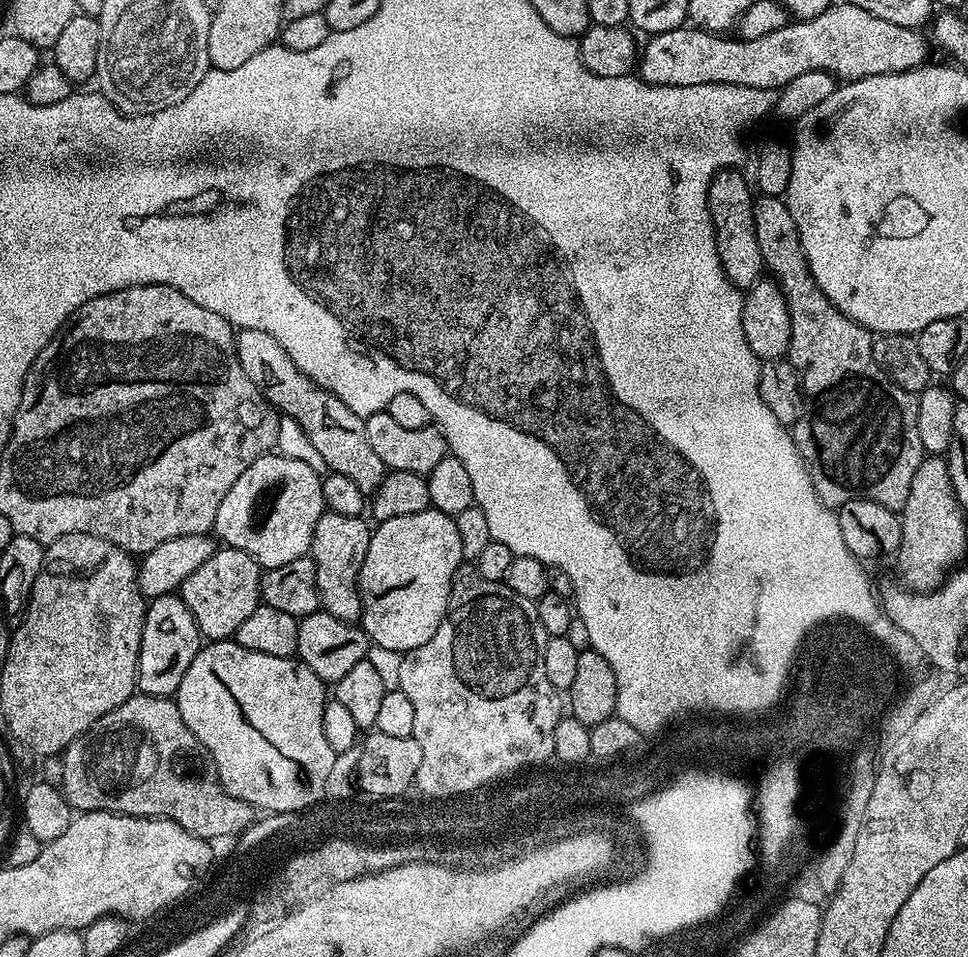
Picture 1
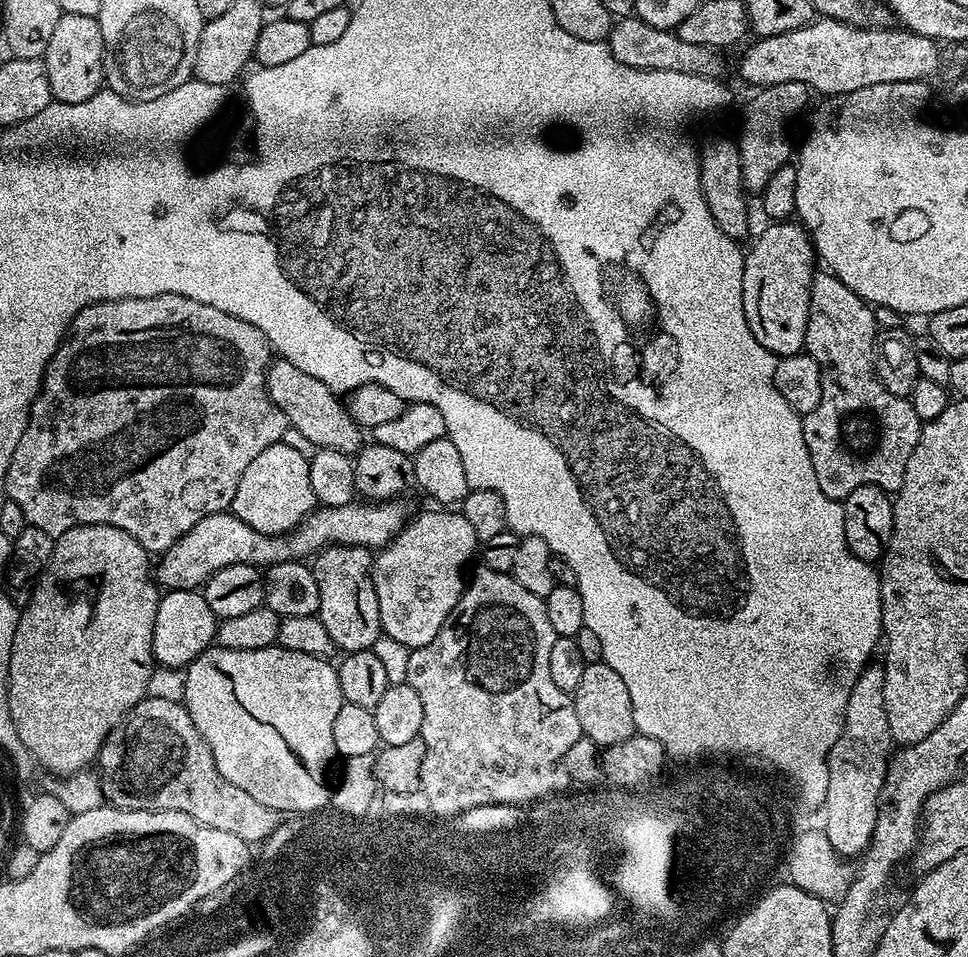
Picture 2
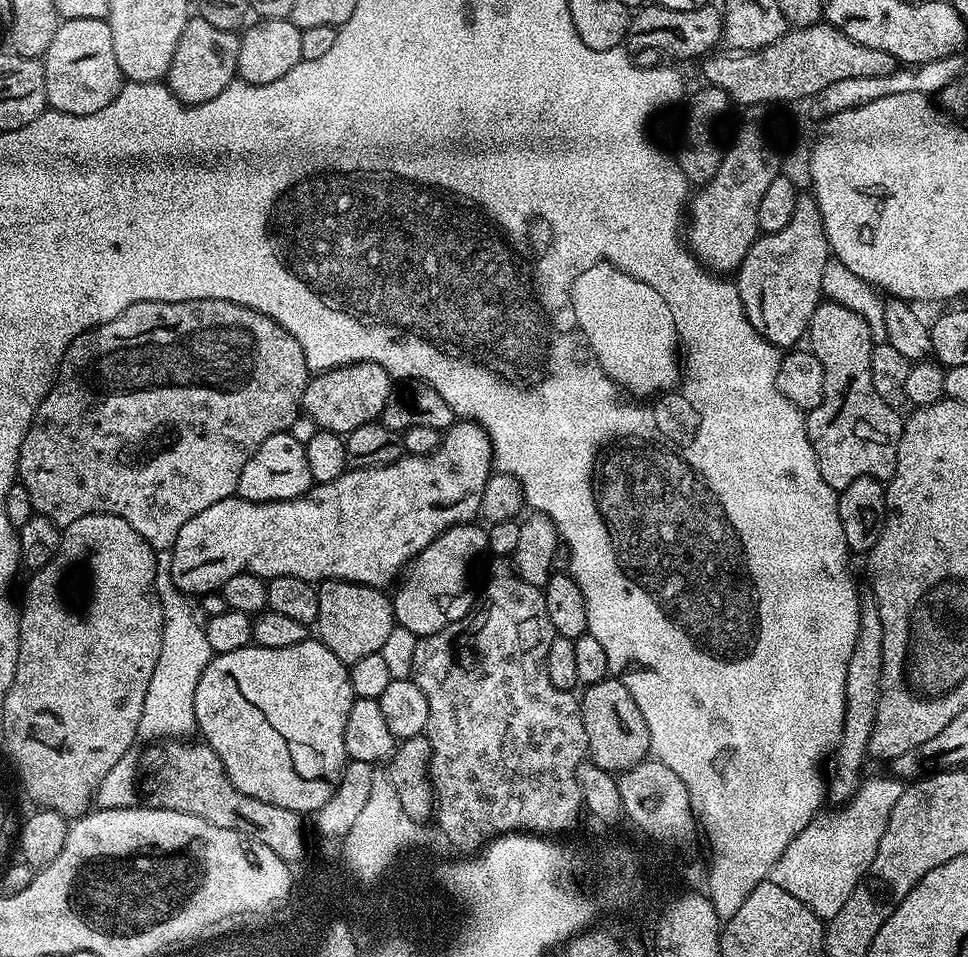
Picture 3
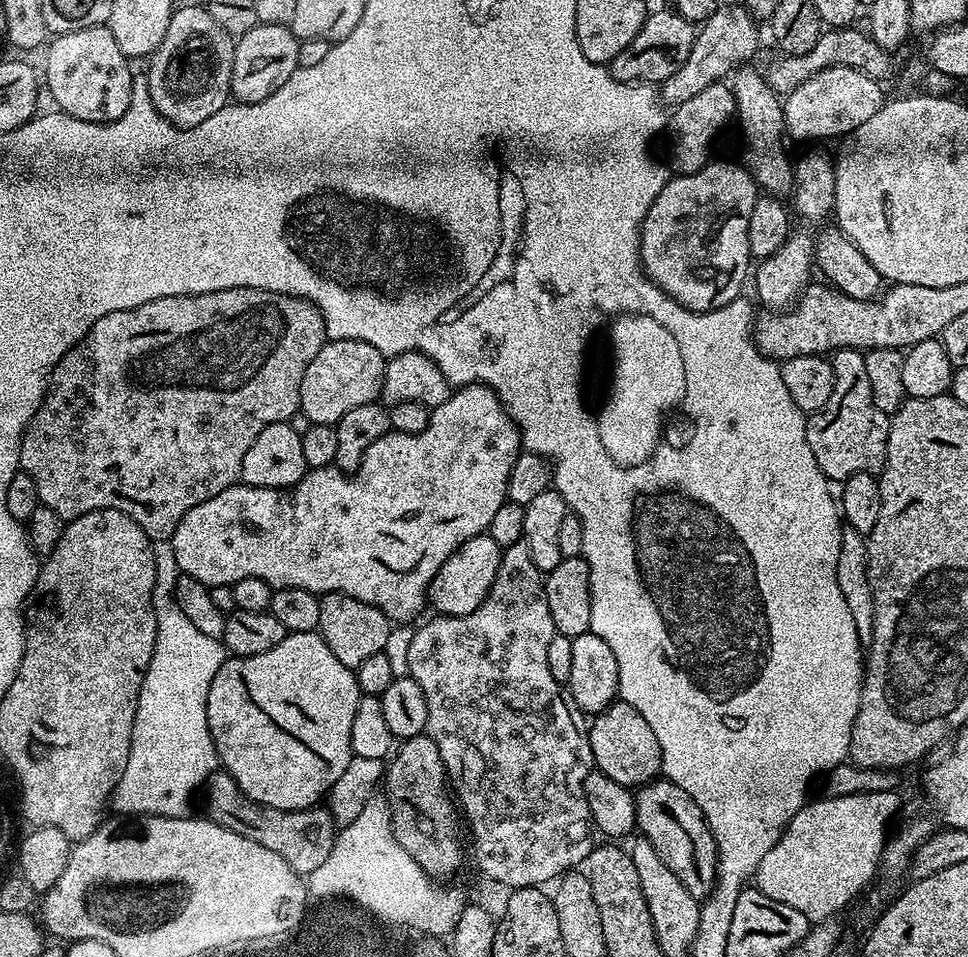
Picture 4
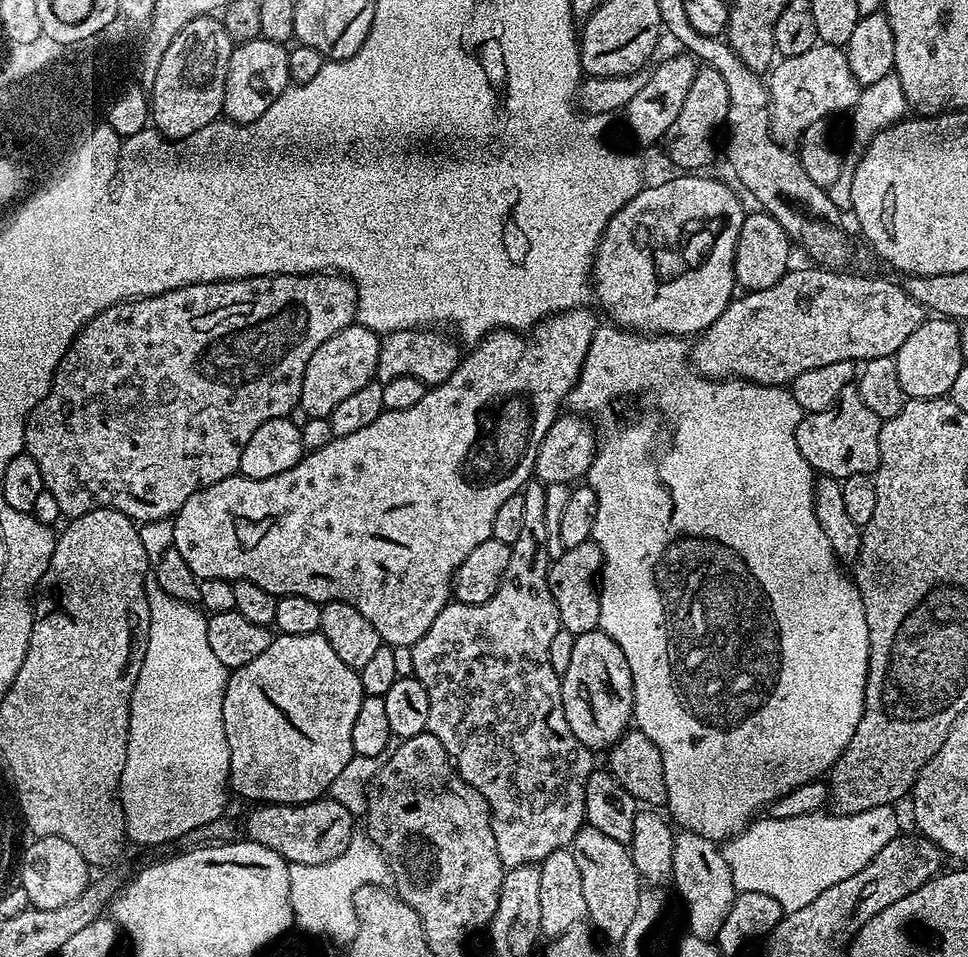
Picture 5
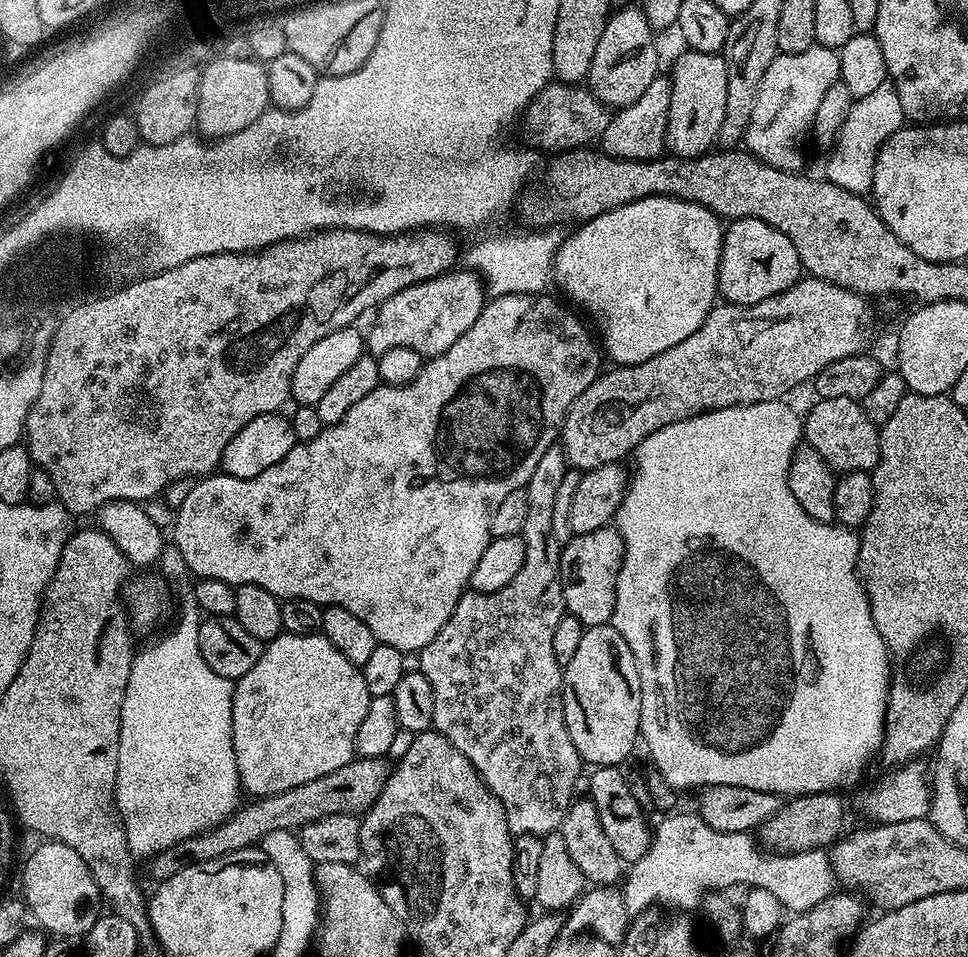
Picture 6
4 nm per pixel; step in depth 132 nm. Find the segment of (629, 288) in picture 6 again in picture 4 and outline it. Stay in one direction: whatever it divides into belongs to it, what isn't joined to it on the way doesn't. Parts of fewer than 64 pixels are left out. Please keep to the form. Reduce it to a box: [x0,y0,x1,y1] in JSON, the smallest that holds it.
[640,159,758,312]

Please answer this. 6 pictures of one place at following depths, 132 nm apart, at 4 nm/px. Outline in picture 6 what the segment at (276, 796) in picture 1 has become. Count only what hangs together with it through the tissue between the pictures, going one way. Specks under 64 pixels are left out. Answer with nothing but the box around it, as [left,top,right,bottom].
[232,632,372,797]

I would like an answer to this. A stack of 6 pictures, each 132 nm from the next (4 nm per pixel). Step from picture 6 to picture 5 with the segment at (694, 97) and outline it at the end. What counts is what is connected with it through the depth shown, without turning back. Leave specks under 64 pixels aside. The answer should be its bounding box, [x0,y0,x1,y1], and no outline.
[666,66,730,170]

